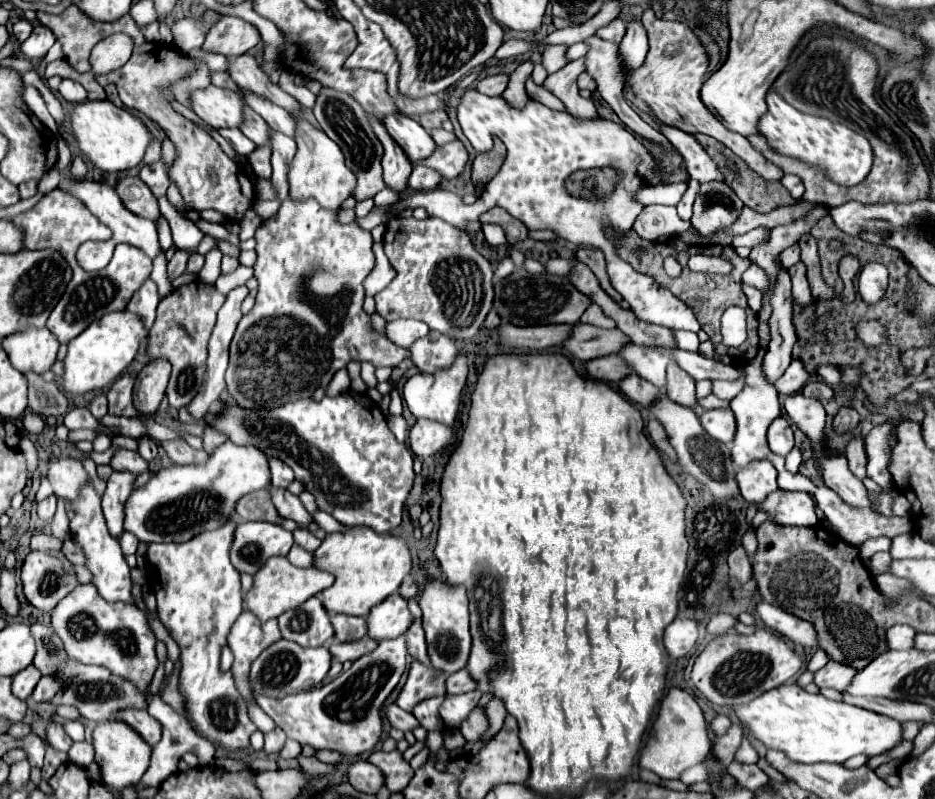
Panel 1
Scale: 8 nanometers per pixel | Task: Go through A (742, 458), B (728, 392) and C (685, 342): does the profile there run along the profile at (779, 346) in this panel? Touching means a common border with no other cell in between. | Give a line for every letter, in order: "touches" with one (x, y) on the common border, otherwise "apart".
A: touches (762, 372)
B: apart
C: apart

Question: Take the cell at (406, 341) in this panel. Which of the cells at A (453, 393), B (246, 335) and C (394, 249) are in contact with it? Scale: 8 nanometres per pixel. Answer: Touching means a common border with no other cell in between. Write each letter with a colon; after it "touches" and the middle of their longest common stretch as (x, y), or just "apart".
A: apart
B: touches (395, 343)
C: touches (412, 319)

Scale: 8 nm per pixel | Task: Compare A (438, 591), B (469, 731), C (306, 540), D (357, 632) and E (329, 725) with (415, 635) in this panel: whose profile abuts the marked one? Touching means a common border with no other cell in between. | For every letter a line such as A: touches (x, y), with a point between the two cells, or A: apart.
A: touches (426, 643)
B: apart
C: apart
D: apart
E: touches (406, 643)

